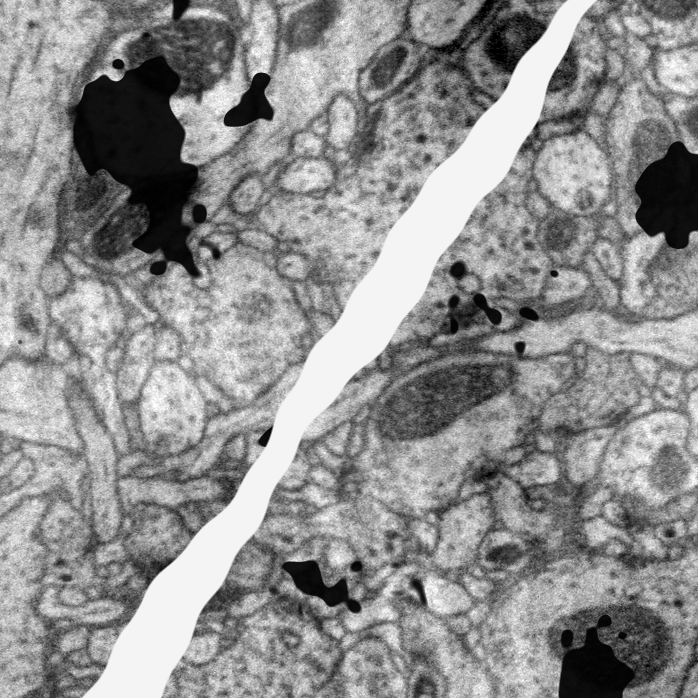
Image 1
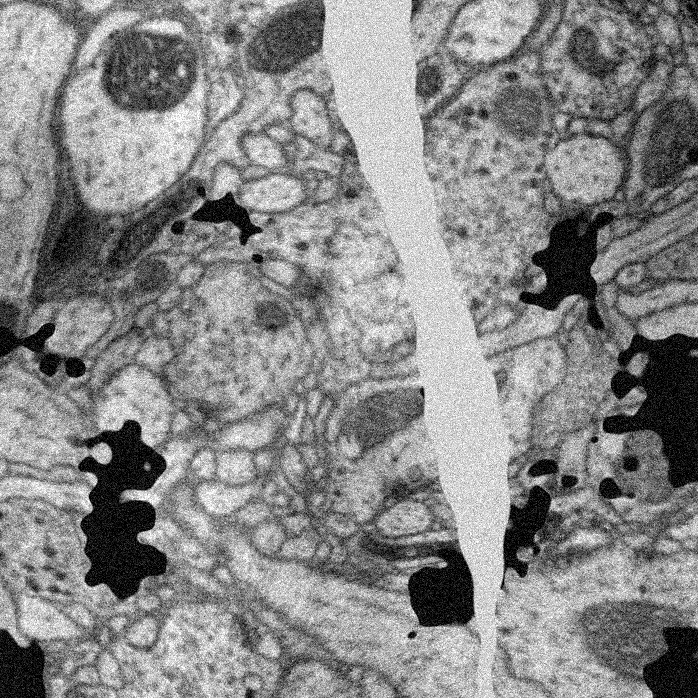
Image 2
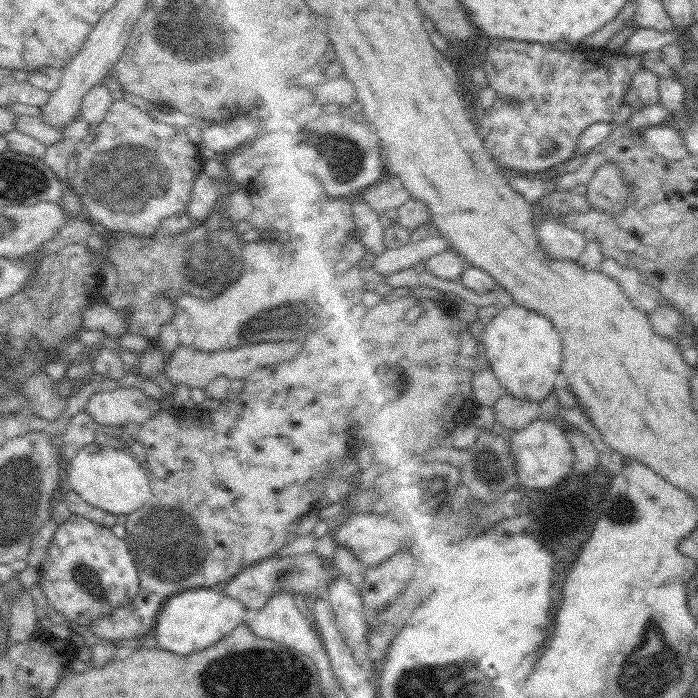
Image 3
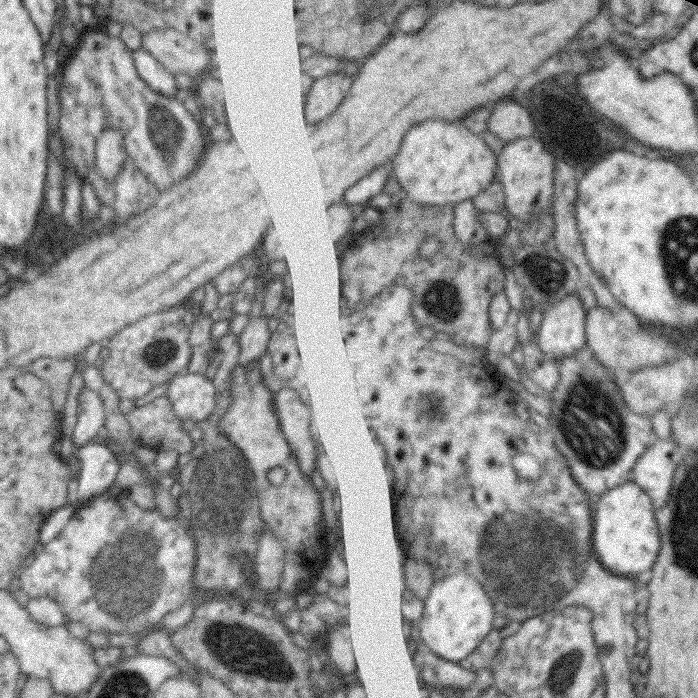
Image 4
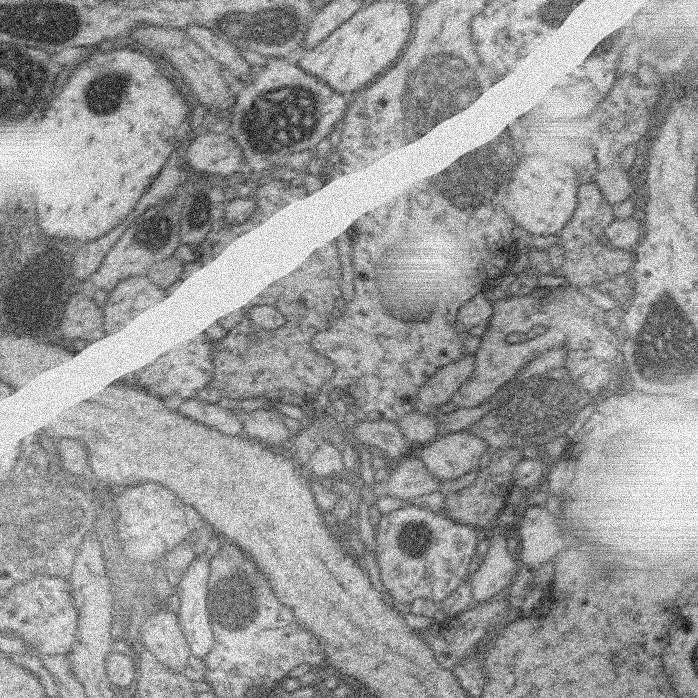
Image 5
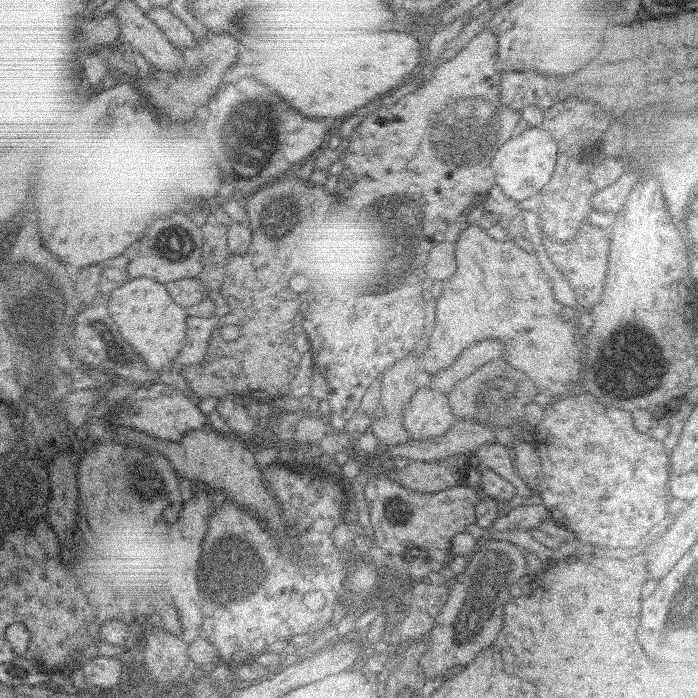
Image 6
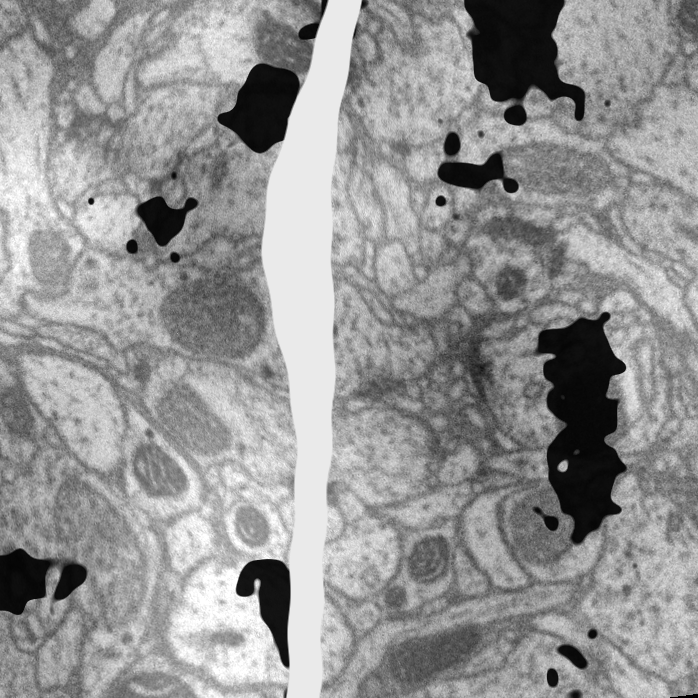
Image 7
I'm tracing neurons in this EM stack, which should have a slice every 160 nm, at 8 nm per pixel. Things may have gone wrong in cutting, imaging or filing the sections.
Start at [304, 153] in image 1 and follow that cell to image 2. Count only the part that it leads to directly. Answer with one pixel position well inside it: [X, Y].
[264, 152]

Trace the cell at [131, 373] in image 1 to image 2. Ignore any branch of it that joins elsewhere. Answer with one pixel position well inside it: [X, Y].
[122, 350]

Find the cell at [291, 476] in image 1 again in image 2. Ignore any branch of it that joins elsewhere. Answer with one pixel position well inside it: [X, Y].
[237, 467]

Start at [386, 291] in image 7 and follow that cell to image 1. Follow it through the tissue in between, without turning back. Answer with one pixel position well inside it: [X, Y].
[462, 525]

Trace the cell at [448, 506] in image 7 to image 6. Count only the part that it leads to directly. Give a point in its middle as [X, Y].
[192, 356]

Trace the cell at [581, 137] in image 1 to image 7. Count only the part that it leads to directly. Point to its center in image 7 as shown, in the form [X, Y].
[116, 222]

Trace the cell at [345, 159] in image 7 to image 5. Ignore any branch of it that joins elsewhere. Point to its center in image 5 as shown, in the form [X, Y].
[560, 310]

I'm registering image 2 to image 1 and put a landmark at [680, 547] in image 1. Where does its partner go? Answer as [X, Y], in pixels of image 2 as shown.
[689, 543]

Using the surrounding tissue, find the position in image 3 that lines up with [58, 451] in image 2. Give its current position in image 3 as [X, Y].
[601, 315]

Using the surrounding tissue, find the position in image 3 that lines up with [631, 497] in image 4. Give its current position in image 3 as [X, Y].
[251, 615]

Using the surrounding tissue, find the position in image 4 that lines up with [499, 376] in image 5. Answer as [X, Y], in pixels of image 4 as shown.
[270, 459]

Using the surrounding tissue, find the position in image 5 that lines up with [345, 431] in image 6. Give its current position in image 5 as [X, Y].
[374, 445]

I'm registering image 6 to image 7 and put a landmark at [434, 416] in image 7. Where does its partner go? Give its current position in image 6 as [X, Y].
[280, 399]

